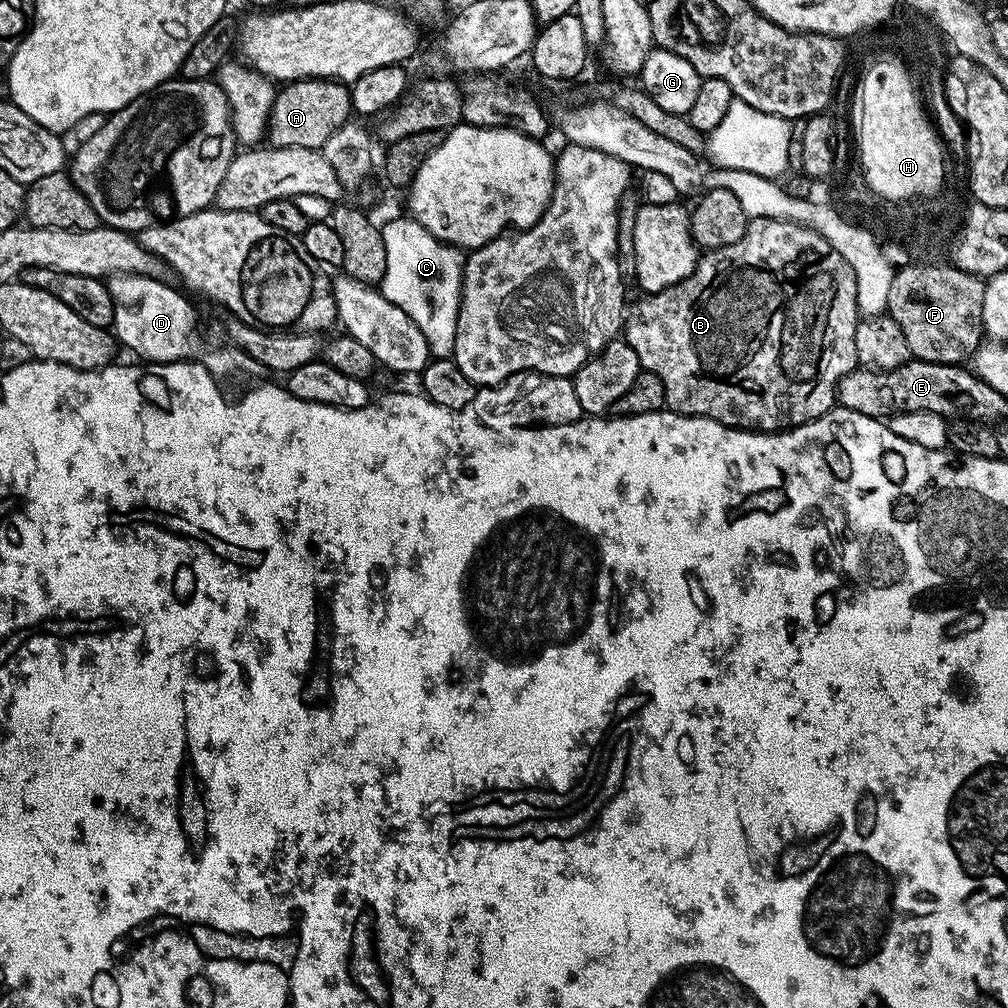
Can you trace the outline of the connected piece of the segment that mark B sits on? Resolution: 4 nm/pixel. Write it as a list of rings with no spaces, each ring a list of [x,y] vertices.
[[[764,217],[749,219],[746,234],[738,238],[738,242],[705,251],[697,259],[694,271],[685,280],[661,292],[644,294],[639,298],[641,300],[633,308],[631,305],[627,309],[626,319],[622,325],[623,339],[627,340],[634,354],[638,354],[641,369],[662,378],[662,386],[666,390],[665,405],[682,416],[705,416],[711,420],[719,420],[727,428],[742,428],[754,432],[774,433],[791,430],[797,424],[809,424],[811,420],[825,416],[837,407],[837,384],[858,364],[854,346],[854,334],[858,323],[854,270],[846,262],[846,258],[832,250],[822,234],[805,224]]]

